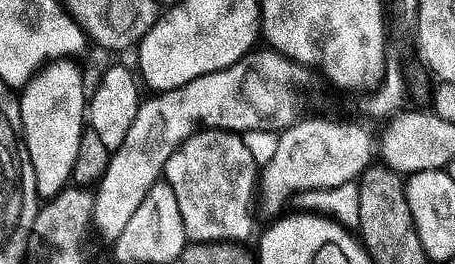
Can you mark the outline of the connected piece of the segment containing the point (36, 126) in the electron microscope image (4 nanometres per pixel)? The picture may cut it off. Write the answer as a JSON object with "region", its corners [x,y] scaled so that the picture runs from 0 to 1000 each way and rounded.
{"region":[[[149,227],[101,246],[44,367],[48,530],[77,644],[84,746],[95,758],[121,754],[158,686],[180,508],[191,485],[196,364],[182,280],[163,242]]]}

